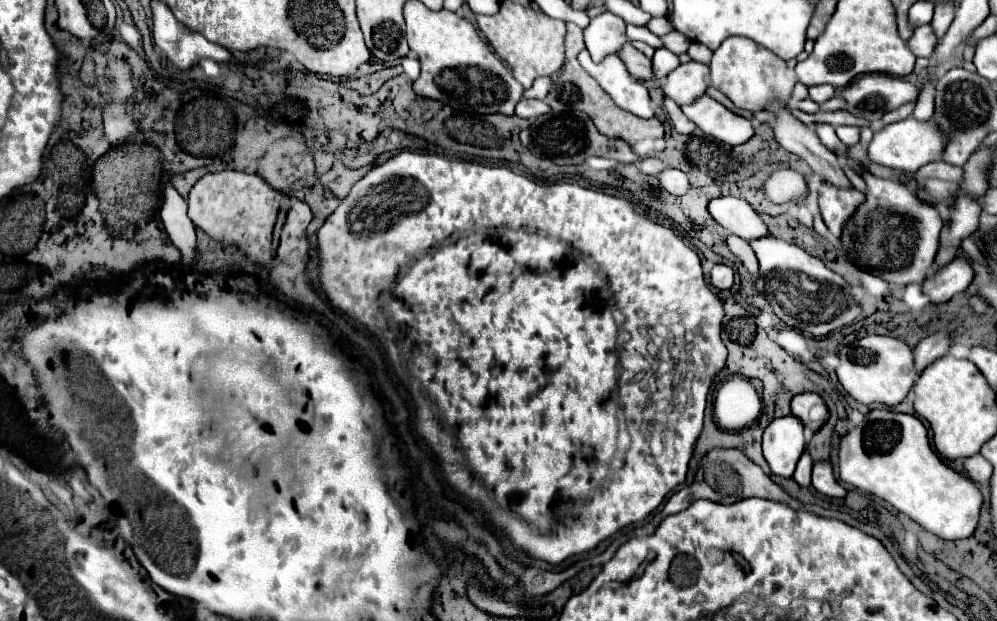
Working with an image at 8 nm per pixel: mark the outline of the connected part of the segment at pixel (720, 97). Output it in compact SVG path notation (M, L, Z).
M709 87L709 89L707 89L707 95L711 95L713 99L717 99L719 103L723 103L723 105L725 105L727 109L731 109L733 113L739 113L739 115L747 115L749 119L753 119L753 115L749 115L749 113L745 113L745 111L741 111L741 109L737 109L737 107L733 105L733 101L731 101L731 99L729 99L727 95L723 95L723 93L719 91L719 89L715 89L715 87Z

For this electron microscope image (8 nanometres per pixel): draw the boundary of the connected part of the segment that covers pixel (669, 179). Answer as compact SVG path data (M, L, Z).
M665 169L659 175L659 183L671 195L685 195L689 191L689 187L691 187L689 185L689 177L679 169Z

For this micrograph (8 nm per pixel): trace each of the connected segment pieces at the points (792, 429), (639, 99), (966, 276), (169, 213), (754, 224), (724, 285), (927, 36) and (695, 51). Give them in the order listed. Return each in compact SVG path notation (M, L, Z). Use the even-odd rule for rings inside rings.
M795 415L773 419L763 433L763 455L771 471L779 477L793 477L797 461L805 449L803 423Z
M583 49L579 53L581 67L597 79L597 83L611 95L611 99L623 107L625 111L631 111L639 117L653 117L653 109L649 103L647 87L633 79L625 67L625 63L617 55L605 57L601 63L593 63L589 57L589 51Z
M955 257L943 271L925 279L923 293L931 297L931 303L945 303L953 295L963 293L975 277L971 263L965 257Z
M165 183L163 187L161 219L173 245L179 247L185 261L191 261L195 255L195 225L187 215L187 201L171 183Z
M717 197L709 203L709 213L723 229L747 241L769 235L767 225L745 199Z
M719 263L711 269L711 285L717 287L717 289L731 289L733 279L735 279L735 273L729 265Z
M921 25L915 29L913 37L907 41L909 49L917 55L917 57L931 57L935 45L937 45L937 37L931 29L931 25Z
M692 41L687 51L692 60L709 65L713 52L705 45Z

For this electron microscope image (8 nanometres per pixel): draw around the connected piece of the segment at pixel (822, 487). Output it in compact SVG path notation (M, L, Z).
M817 461L815 467L813 467L813 487L827 495L827 497L845 497L847 491L841 487L841 483L835 479L835 473L833 473L833 465L831 461Z

